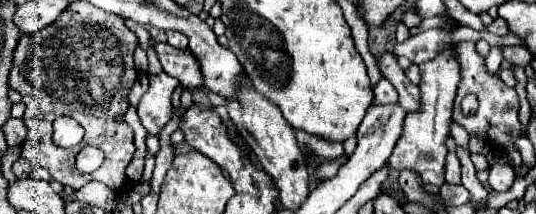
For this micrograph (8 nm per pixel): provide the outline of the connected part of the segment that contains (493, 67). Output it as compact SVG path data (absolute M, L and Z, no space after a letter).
M494 46L494 48L490 50L490 54L486 56L486 70L492 72L492 74L496 74L502 60L504 60L504 58L500 58L500 46Z

